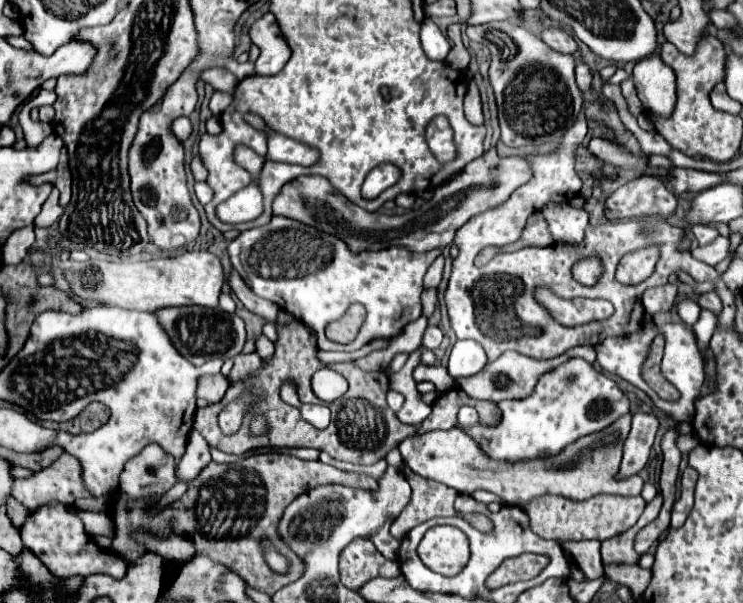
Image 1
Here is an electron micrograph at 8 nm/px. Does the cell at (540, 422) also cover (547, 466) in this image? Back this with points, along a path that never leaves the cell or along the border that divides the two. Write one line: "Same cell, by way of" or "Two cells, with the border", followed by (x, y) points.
Two cells, with the border (491, 459), (514, 464), (524, 462), (525, 460), (551, 457), (561, 453), (567, 446), (575, 443), (578, 439), (597, 432)

